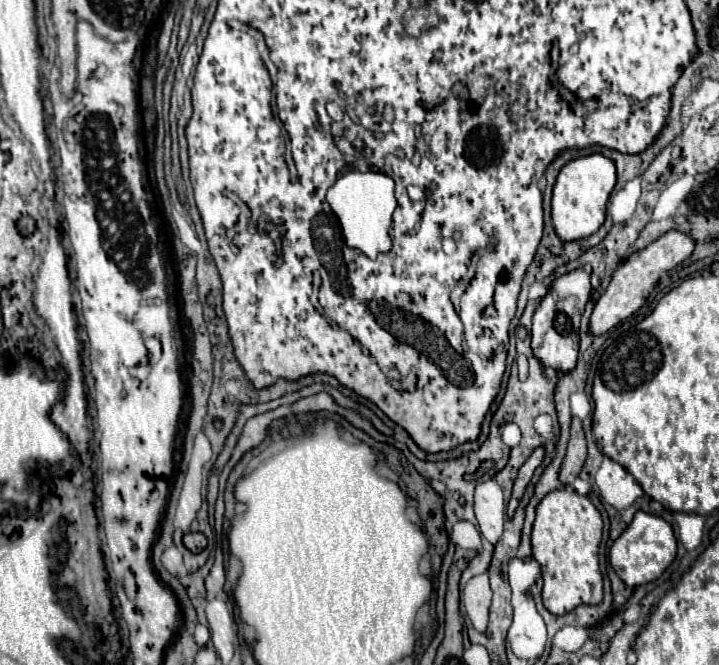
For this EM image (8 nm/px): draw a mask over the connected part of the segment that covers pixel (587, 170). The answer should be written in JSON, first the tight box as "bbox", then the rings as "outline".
{"bbox":[552,154,616,242],"outline":[[[602,154],[574,158],[562,166],[552,196],[552,222],[556,234],[564,242],[580,240],[594,234],[606,218],[606,202],[616,184],[616,166]]]}

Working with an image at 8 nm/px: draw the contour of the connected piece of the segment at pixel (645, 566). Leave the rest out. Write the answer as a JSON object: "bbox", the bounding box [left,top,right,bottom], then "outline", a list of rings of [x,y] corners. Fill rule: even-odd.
{"bbox":[610,510,676,588],"outline":[[[642,510],[634,514],[634,520],[610,546],[610,564],[614,572],[622,578],[622,582],[630,588],[656,580],[672,564],[674,556],[676,556],[676,538],[672,526],[666,520]]]}

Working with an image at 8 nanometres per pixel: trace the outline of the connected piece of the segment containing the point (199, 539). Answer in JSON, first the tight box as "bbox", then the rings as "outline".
{"bbox":[184,532,206,552],"outline":[[[190,532],[184,536],[184,546],[190,550],[190,552],[202,552],[206,548],[206,536],[200,534],[200,532]]]}

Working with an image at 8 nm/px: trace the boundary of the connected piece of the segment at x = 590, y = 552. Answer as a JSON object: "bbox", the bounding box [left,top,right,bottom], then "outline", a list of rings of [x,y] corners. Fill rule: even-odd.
{"bbox":[532,488,602,614],"outline":[[[560,488],[548,492],[536,506],[536,520],[532,526],[532,556],[542,568],[542,602],[552,614],[566,614],[580,604],[598,604],[602,600],[602,574],[598,566],[598,546],[602,538],[602,516],[596,506],[576,494],[572,488]]]}

